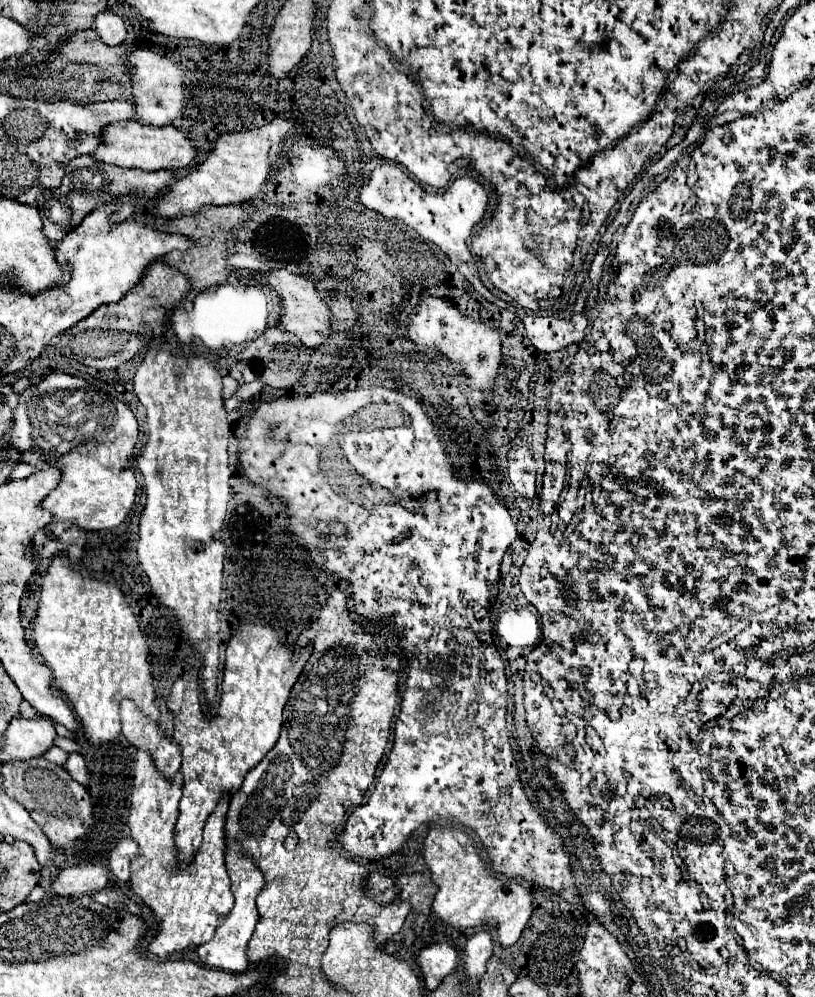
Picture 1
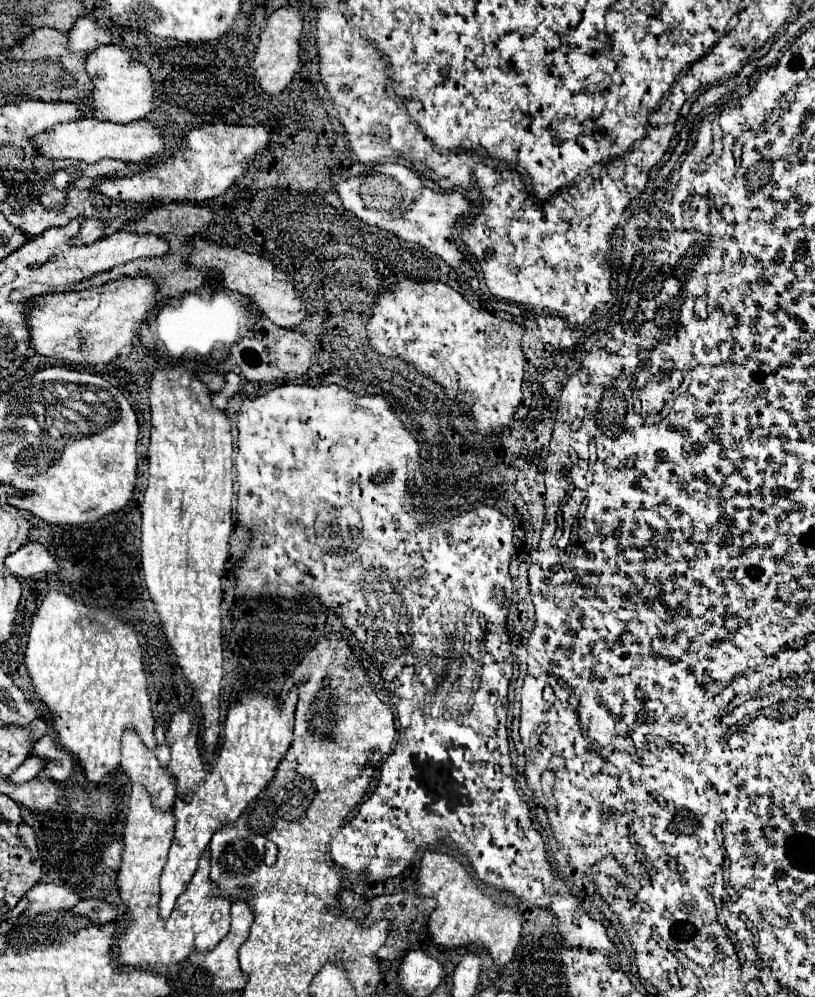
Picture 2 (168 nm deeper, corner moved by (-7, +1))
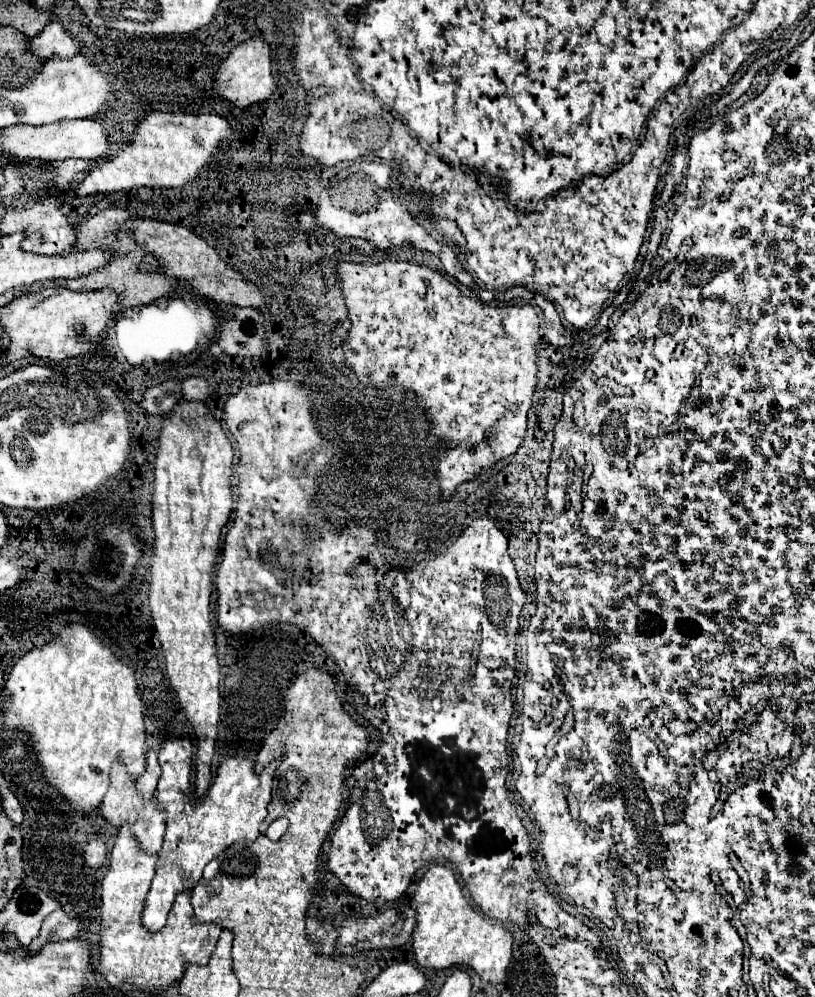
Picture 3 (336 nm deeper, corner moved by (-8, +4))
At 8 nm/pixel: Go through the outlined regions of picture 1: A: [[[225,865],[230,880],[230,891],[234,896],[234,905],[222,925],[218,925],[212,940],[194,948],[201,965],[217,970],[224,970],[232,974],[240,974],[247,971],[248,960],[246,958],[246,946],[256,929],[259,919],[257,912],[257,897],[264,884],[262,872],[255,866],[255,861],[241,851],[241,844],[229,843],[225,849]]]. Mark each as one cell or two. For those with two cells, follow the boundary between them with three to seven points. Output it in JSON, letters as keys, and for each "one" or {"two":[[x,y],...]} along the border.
{"A":"one"}

